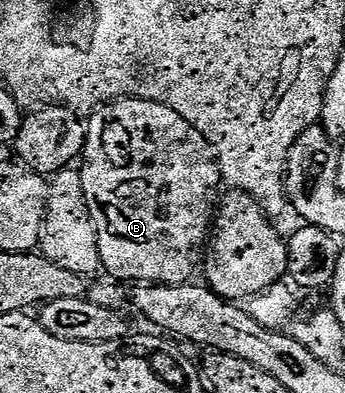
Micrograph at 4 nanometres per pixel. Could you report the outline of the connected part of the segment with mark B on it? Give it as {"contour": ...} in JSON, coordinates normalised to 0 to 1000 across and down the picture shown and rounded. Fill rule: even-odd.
{"contour":[[[330,249],[299,275],[284,275],[261,295],[261,316],[246,318],[246,366],[232,394],[232,445],[238,481],[243,483],[243,514],[255,524],[261,560],[278,585],[278,616],[284,618],[284,656],[299,684],[310,682],[342,712],[388,712],[400,723],[533,723],[542,720],[551,690],[562,682],[562,621],[600,608],[614,580],[614,522],[623,517],[620,486],[638,471],[632,445],[632,410],[620,405],[620,387],[609,366],[510,280],[487,270],[458,265],[446,254],[403,254],[397,249]]]}

